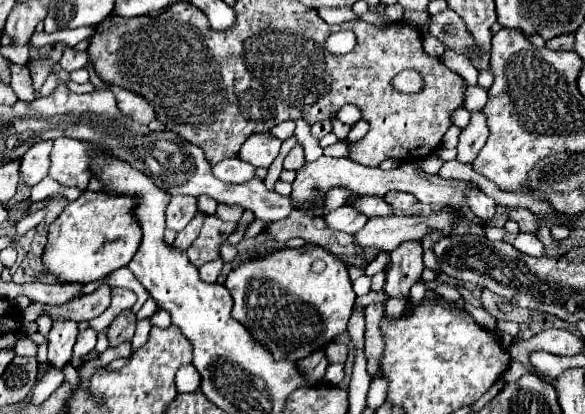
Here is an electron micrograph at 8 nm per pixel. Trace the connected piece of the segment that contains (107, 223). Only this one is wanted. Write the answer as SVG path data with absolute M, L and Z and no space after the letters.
M84 191L50 225L42 265L60 281L78 281L86 285L126 267L138 245L140 227L132 217L132 201L128 201L128 197L110 197L100 191Z

